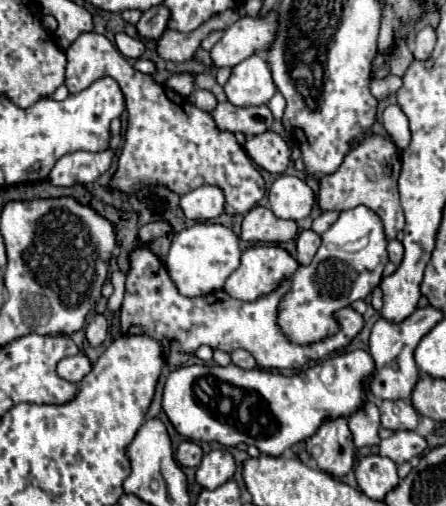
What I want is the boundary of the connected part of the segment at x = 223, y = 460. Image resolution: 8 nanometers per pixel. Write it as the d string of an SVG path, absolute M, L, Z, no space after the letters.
M210 451L204 455L198 471L196 471L196 481L204 489L216 489L228 479L232 479L236 473L236 461L232 453L228 451Z

